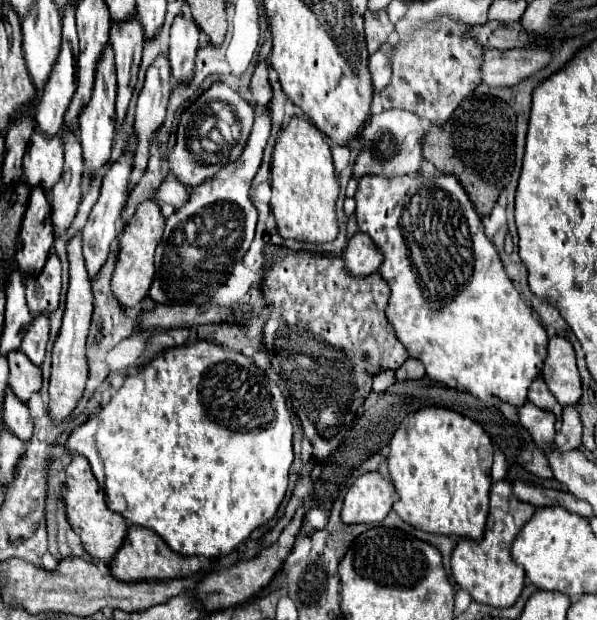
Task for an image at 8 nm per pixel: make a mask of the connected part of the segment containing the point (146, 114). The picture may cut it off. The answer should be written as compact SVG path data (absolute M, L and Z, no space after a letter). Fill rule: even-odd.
M158 55L154 63L146 71L144 87L138 95L136 105L136 133L138 133L138 149L134 155L134 171L130 177L130 189L144 173L144 165L148 161L148 141L152 133L164 123L166 105L172 95L172 69L166 55Z

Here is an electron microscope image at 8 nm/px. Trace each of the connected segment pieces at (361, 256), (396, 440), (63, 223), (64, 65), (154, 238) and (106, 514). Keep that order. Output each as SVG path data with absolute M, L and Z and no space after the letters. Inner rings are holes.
M356 233L352 239L348 239L346 247L342 249L342 261L344 269L354 277L364 277L374 271L378 271L382 253L366 233Z
M422 407L400 423L388 447L388 473L400 495L394 511L406 523L426 533L482 537L494 453L490 437L478 423L452 409Z
M78 131L64 133L64 171L60 181L50 191L52 201L52 225L56 235L62 235L66 227L72 223L80 197L82 197L82 173L84 173L84 159L82 159L82 145Z
M68 3L64 7L64 15L62 15L62 45L60 45L60 53L58 59L54 63L54 69L46 81L44 93L40 95L38 103L36 103L36 123L38 129L42 129L46 135L56 135L64 123L64 113L76 93L76 57L78 57L78 33L76 33L76 15L74 15L76 7L72 3Z
M146 199L138 205L136 213L126 223L120 235L120 251L118 251L118 261L112 275L112 293L124 307L136 307L142 301L142 297L146 297L148 293L148 287L154 277L154 249L162 237L164 221L166 219L158 203L152 199Z
M74 455L70 459L70 463L66 465L66 483L64 483L64 505L66 505L66 515L68 515L68 523L70 527L76 531L76 535L82 539L84 549L104 561L110 563L110 557L114 557L114 551L122 545L126 531L128 531L128 523L124 517L120 517L118 513L112 513L106 507L104 501L104 493L98 485L98 481L92 475L90 463L84 455Z

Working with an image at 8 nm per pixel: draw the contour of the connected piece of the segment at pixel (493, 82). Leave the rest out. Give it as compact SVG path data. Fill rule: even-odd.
M486 49L482 55L480 77L490 87L514 87L534 75L550 61L546 49Z

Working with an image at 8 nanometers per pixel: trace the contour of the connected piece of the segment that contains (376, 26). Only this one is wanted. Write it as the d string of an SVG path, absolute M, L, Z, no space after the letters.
M366 11L364 21L366 21L368 53L374 53L386 43L388 35L394 31L394 25L390 23L386 13L374 13L374 11Z

